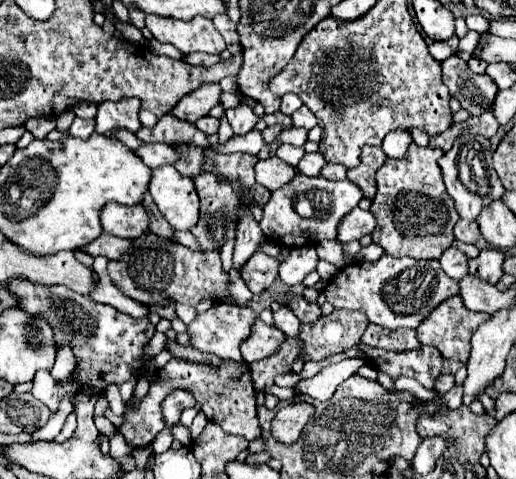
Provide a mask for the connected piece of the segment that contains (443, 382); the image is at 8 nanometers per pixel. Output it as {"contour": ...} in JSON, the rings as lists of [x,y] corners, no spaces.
{"contour":[[[441,374],[437,380],[435,380],[435,392],[447,392],[447,390],[451,390],[455,386],[455,378],[453,378],[453,374]]]}

